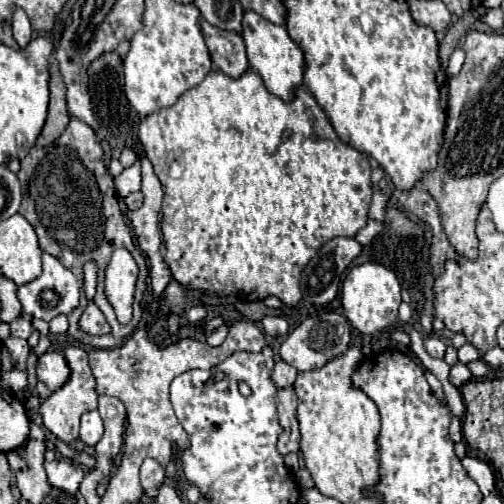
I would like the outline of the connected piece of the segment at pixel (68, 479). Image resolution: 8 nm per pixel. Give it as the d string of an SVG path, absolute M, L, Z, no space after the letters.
M55 458L53 462L45 462L45 470L47 470L49 482L53 482L55 486L61 486L61 490L65 490L77 502L75 496L85 476L83 468L79 468L79 464L75 464L69 458Z

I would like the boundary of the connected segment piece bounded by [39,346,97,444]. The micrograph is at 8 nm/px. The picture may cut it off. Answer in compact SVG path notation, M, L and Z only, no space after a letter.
M69 346L65 348L65 358L69 362L71 368L71 378L67 380L65 386L61 386L59 390L55 390L39 408L41 416L43 416L43 424L45 428L55 434L59 440L63 440L65 444L71 444L79 438L79 418L83 412L97 408L97 392L95 392L95 378L89 370L87 364L87 352L79 346Z

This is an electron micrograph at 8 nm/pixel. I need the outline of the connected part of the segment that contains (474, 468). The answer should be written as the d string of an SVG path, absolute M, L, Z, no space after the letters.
M465 456L461 462L463 462L465 470L469 472L469 476L479 484L479 488L481 488L481 492L483 492L485 496L491 494L491 492L495 490L495 478L493 478L493 472L491 472L491 468L489 468L483 460Z

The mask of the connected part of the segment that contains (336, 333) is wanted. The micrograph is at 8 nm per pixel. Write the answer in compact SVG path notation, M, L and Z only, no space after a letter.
M321 312L319 316L311 316L305 322L301 322L281 344L279 356L283 362L295 366L297 370L315 370L323 364L327 364L331 358L337 358L349 348L349 336L351 336L351 324L345 316L337 312Z

